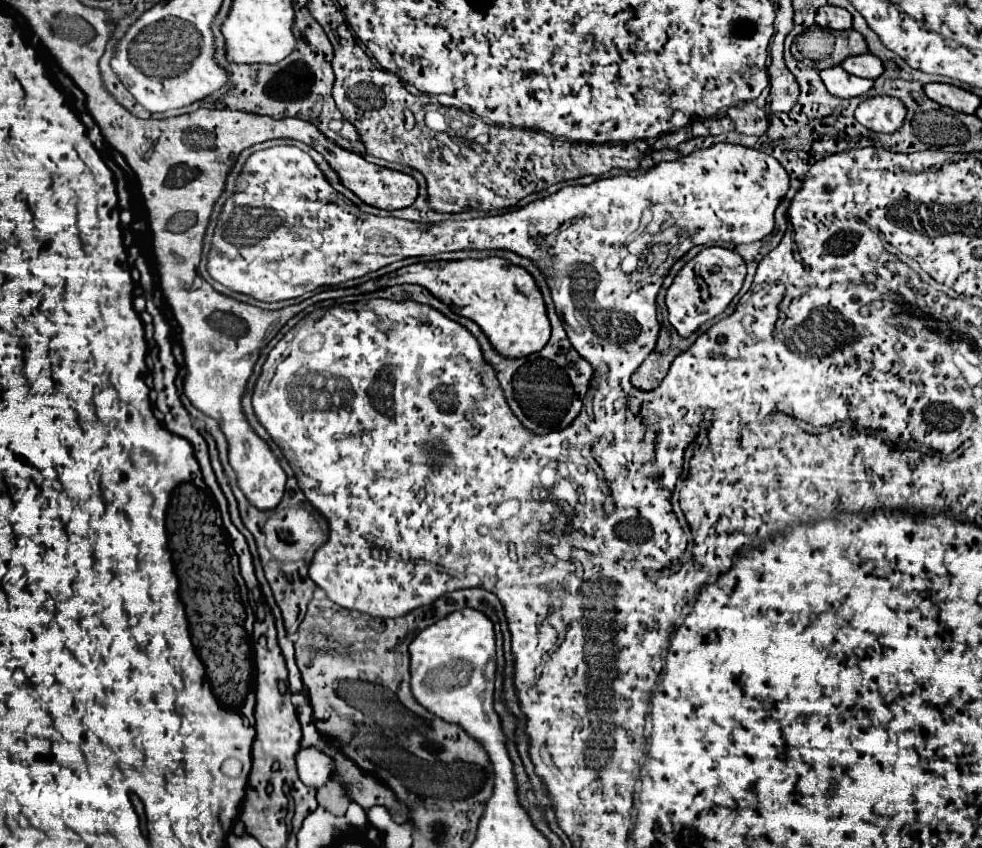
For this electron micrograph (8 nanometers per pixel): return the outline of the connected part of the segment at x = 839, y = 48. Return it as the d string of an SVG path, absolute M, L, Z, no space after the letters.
M848 29L848 31L834 31L834 37L836 37L834 51L832 51L830 57L826 57L826 59L822 59L822 61L810 61L810 59L804 59L802 53L796 49L796 45L792 47L792 55L794 55L794 59L804 61L806 65L810 63L814 69L822 71L822 69L840 65L846 57L868 53L868 45L866 45L864 37L862 37L858 31L854 31L854 29Z

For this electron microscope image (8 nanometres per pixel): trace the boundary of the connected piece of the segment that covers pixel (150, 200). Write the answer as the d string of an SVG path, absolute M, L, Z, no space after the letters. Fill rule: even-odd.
M100 87L100 129L106 141L118 149L128 165L134 169L140 191L144 195L144 203L150 215L150 227L154 233L154 255L160 273L162 291L174 311L176 321L182 327L182 347L184 359L188 367L188 375L184 379L184 393L192 401L196 409L200 409L208 417L216 417L220 421L220 429L228 439L228 457L230 465L236 471L238 485L242 493L254 507L274 509L286 485L286 473L280 467L278 459L270 451L268 443L254 433L250 423L242 411L242 397L246 391L246 383L254 371L254 363L260 357L260 351L276 337L276 333L292 319L296 313L308 306L327 299L338 299L348 295L364 294L375 291L375 281L369 280L359 286L350 288L337 287L323 290L308 299L294 305L288 305L278 311L268 311L260 307L252 307L238 299L218 293L198 275L200 253L204 245L204 233L214 209L216 199L224 193L226 177L236 163L238 155L256 143L268 139L296 139L312 145L324 159L338 171L340 181L354 191L364 203L380 207L380 209L400 209L408 207L418 197L418 183L412 175L402 171L386 169L374 163L368 163L358 153L342 149L324 137L324 133L304 119L286 117L274 119L268 115L254 115L232 109L198 109L188 115L178 115L170 119L138 119L128 109L124 109L118 101L108 103L104 107L104 87ZM192 213L192 223L172 223L174 215ZM214 311L234 315L244 321L244 329L240 333L222 333L210 323L210 315ZM210 341L220 341L222 351L214 351Z

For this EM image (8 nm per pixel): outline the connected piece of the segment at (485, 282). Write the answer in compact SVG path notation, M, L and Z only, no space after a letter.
M486 257L486 259L460 259L460 261L428 261L428 263L414 263L402 267L384 277L388 285L398 283L418 283L426 287L432 295L440 297L444 303L454 305L454 311L476 321L482 331L488 335L496 351L506 357L524 357L530 353L540 351L550 339L550 321L546 313L546 303L542 291L536 285L536 279L520 265L512 265L508 259L502 257Z

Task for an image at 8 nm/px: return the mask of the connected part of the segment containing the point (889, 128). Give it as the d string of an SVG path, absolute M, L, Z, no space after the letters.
M870 97L856 109L856 119L874 133L894 133L902 127L906 107L894 97Z

